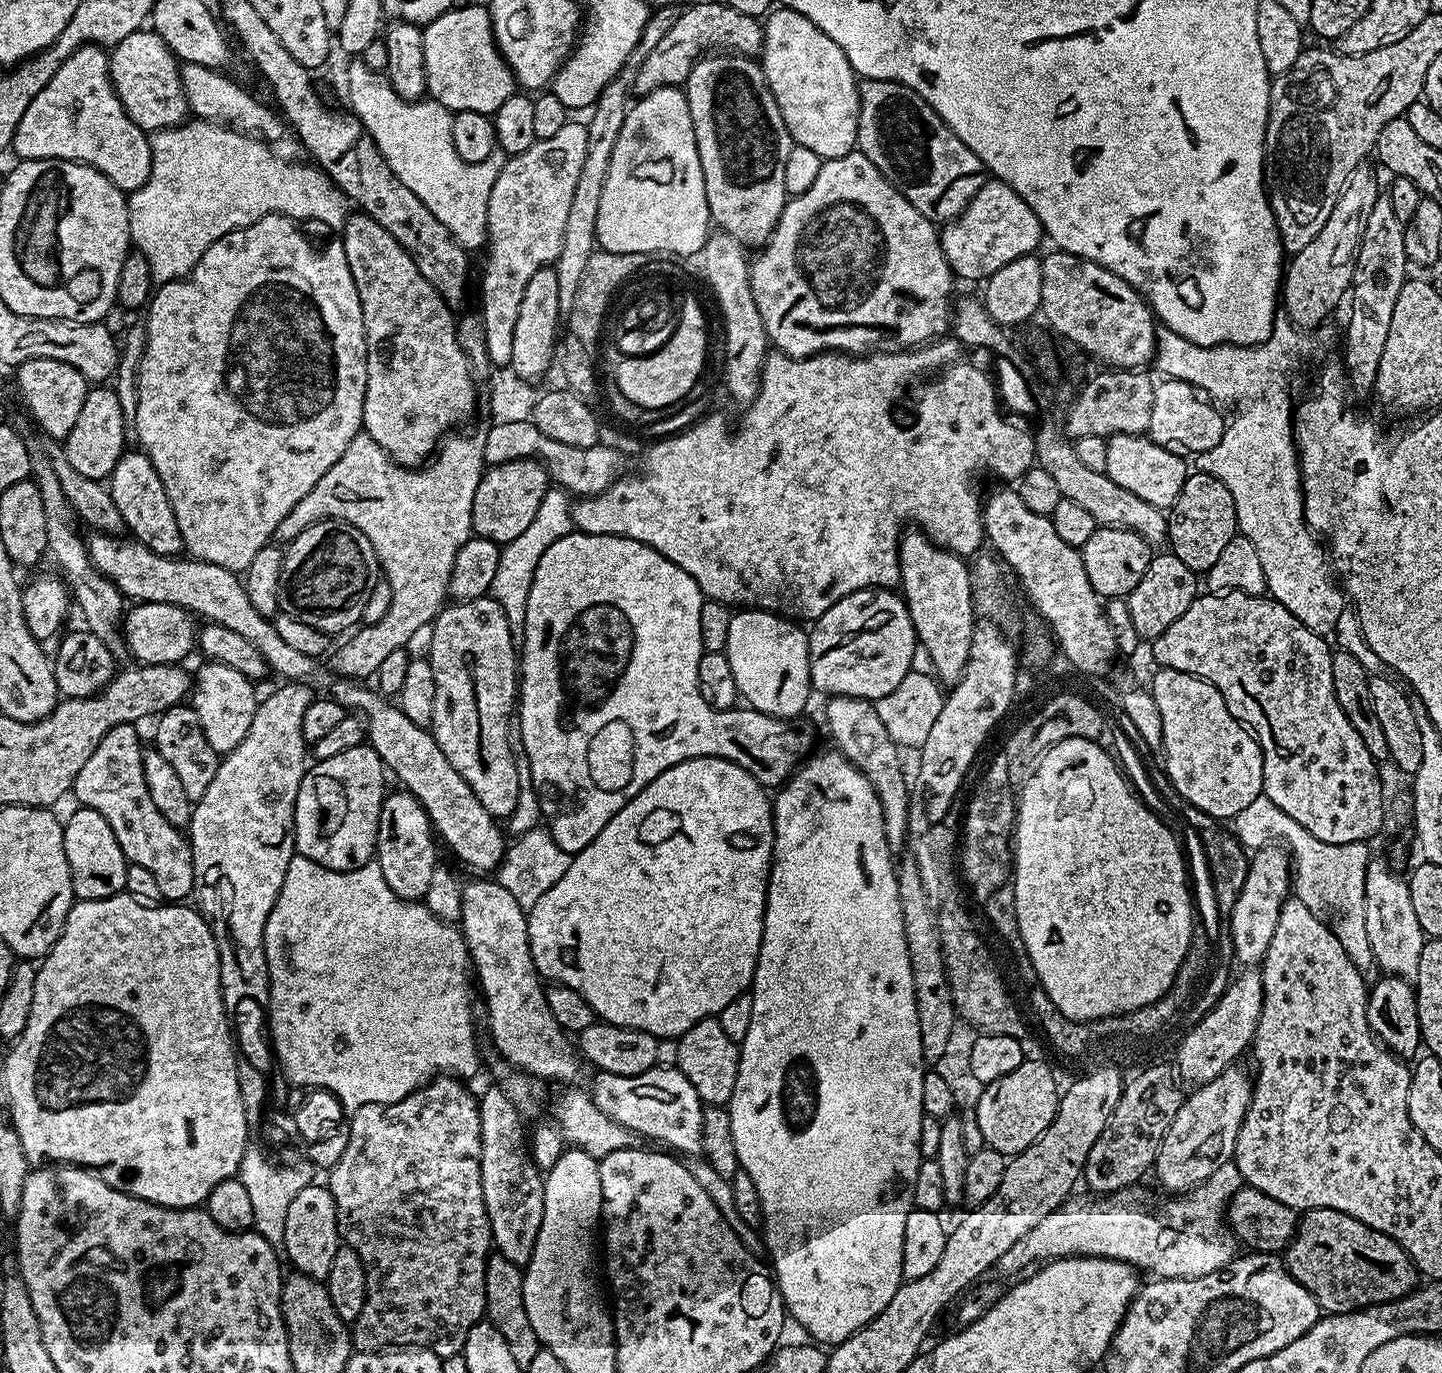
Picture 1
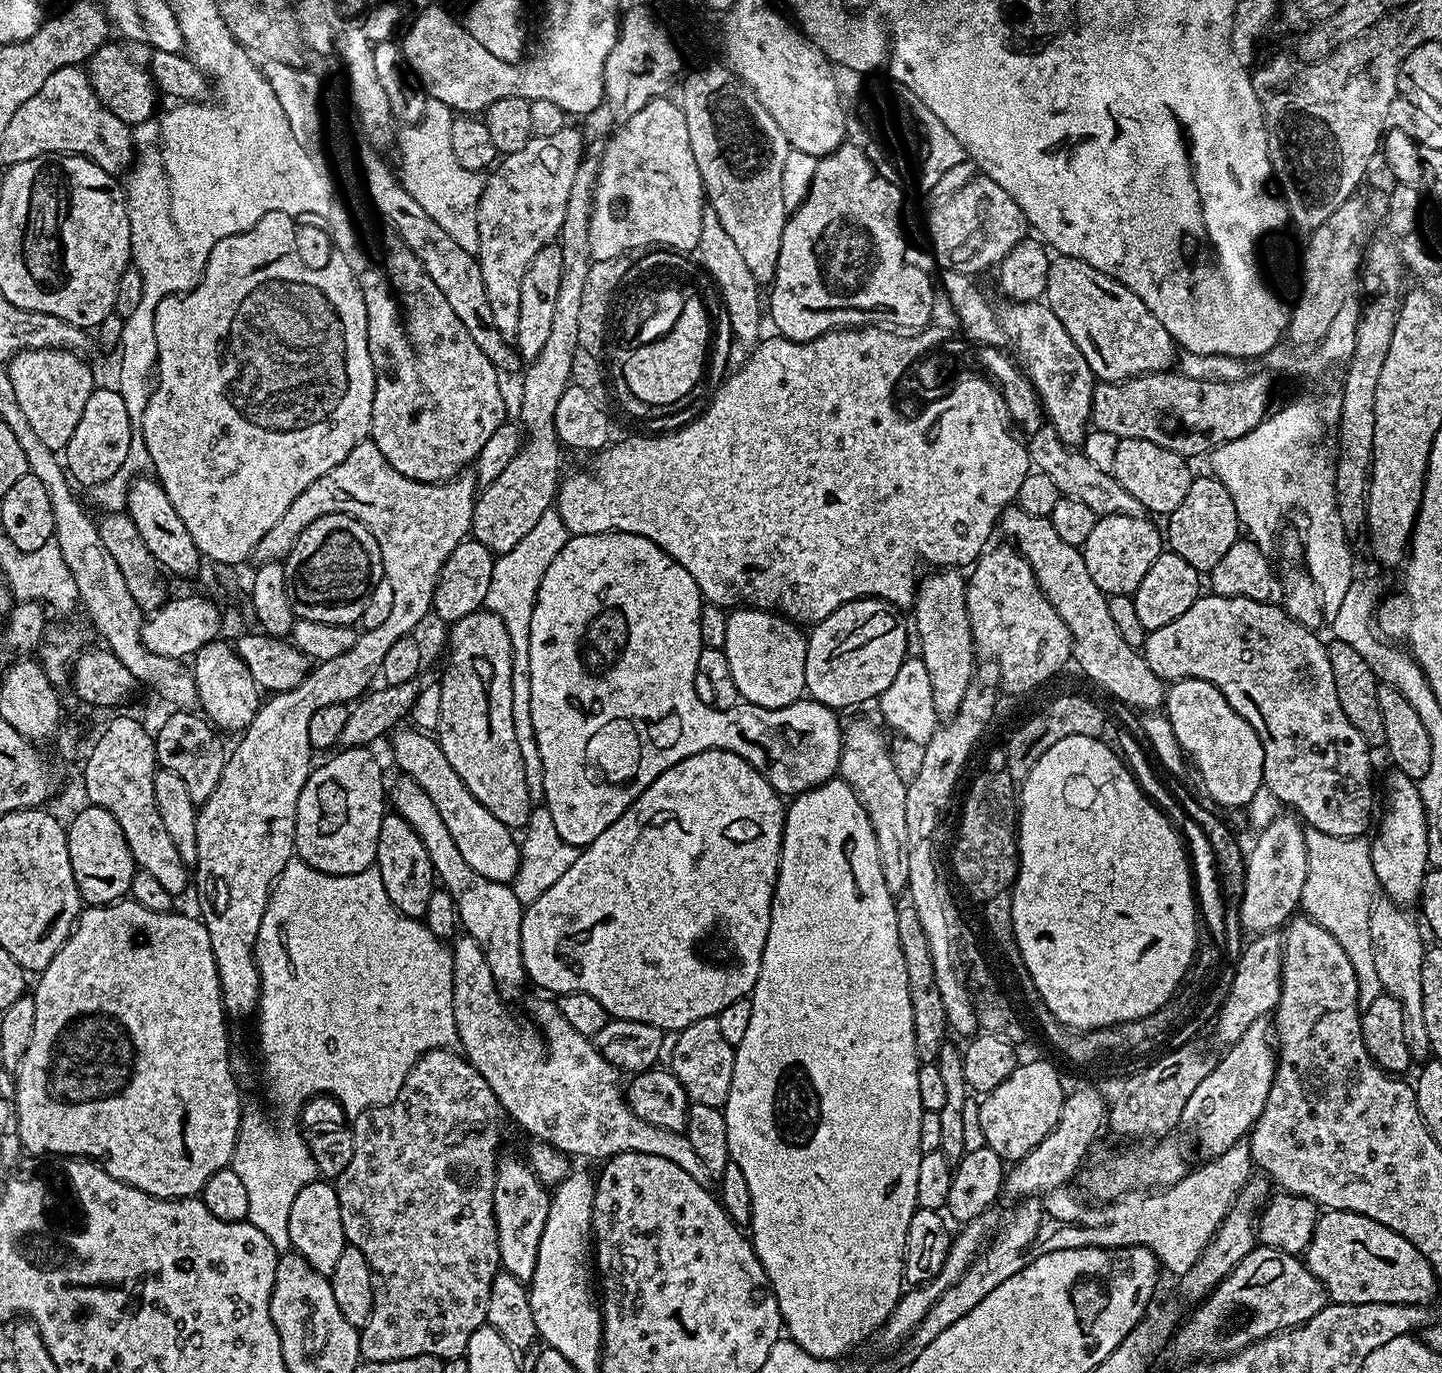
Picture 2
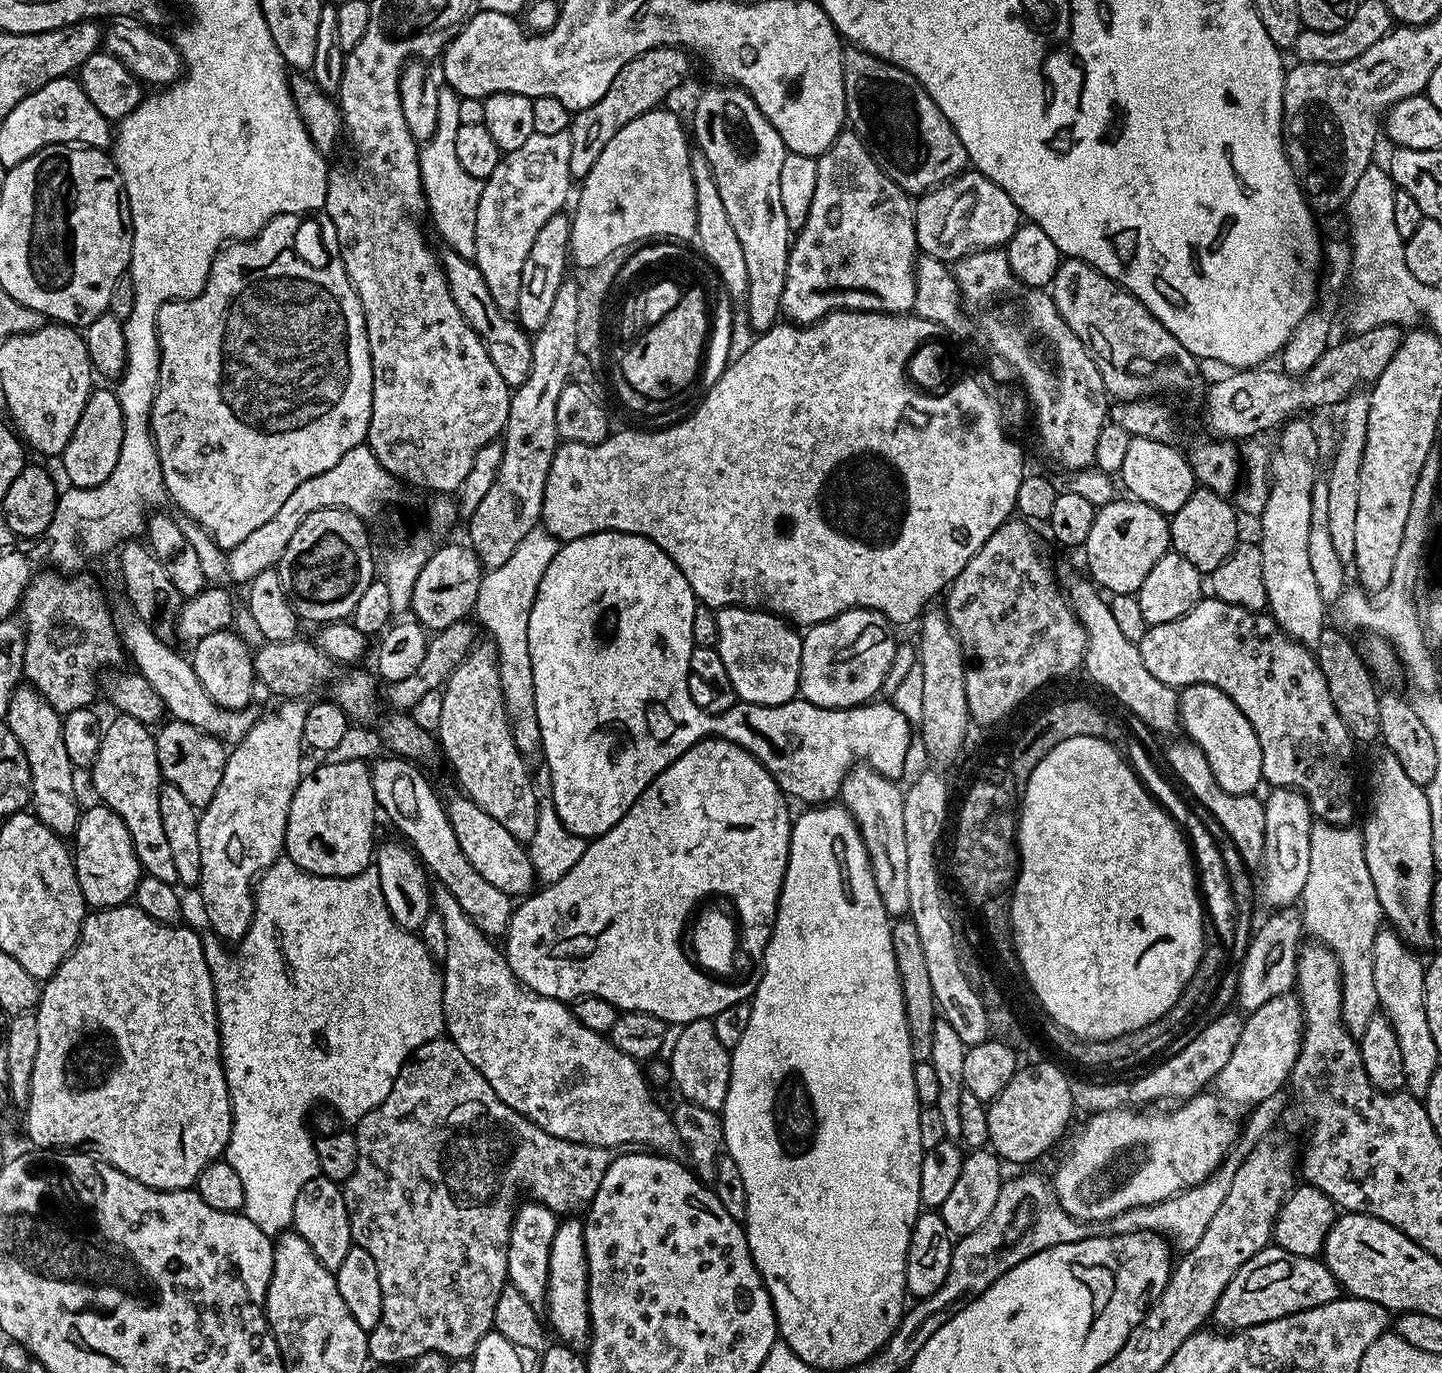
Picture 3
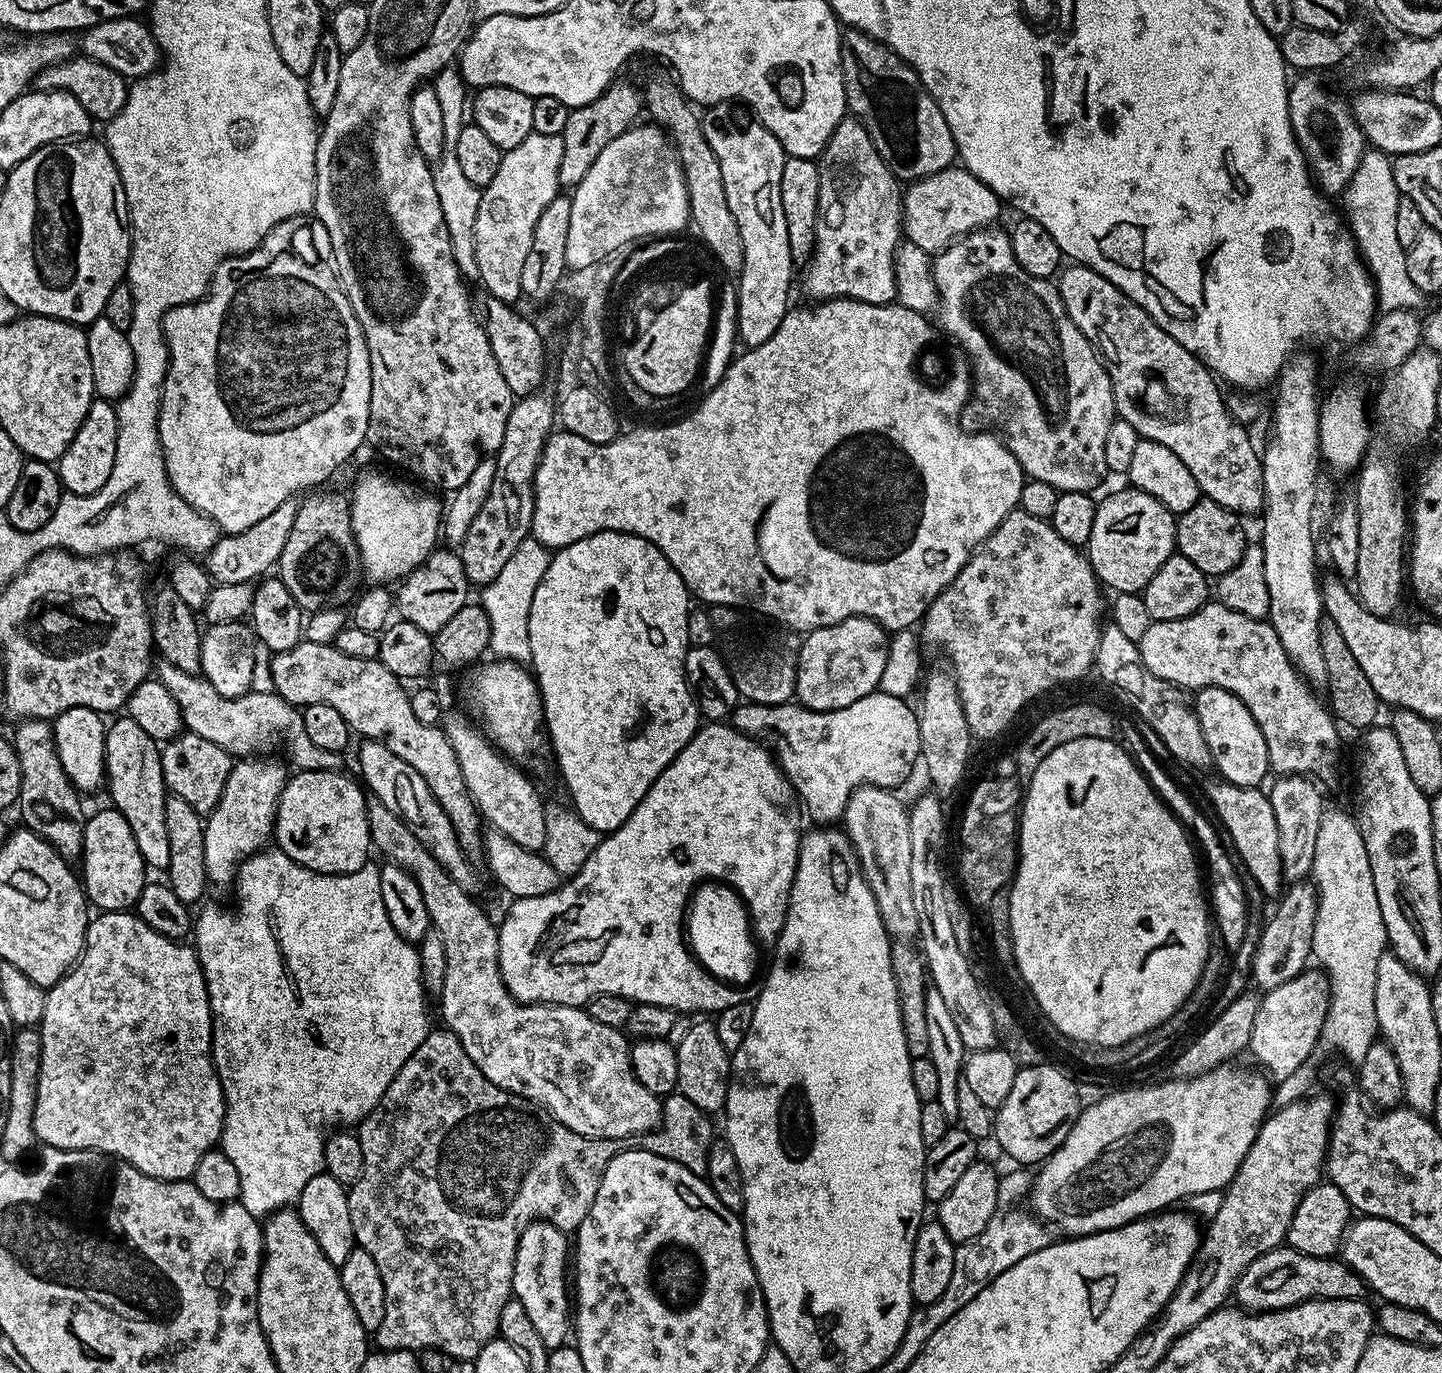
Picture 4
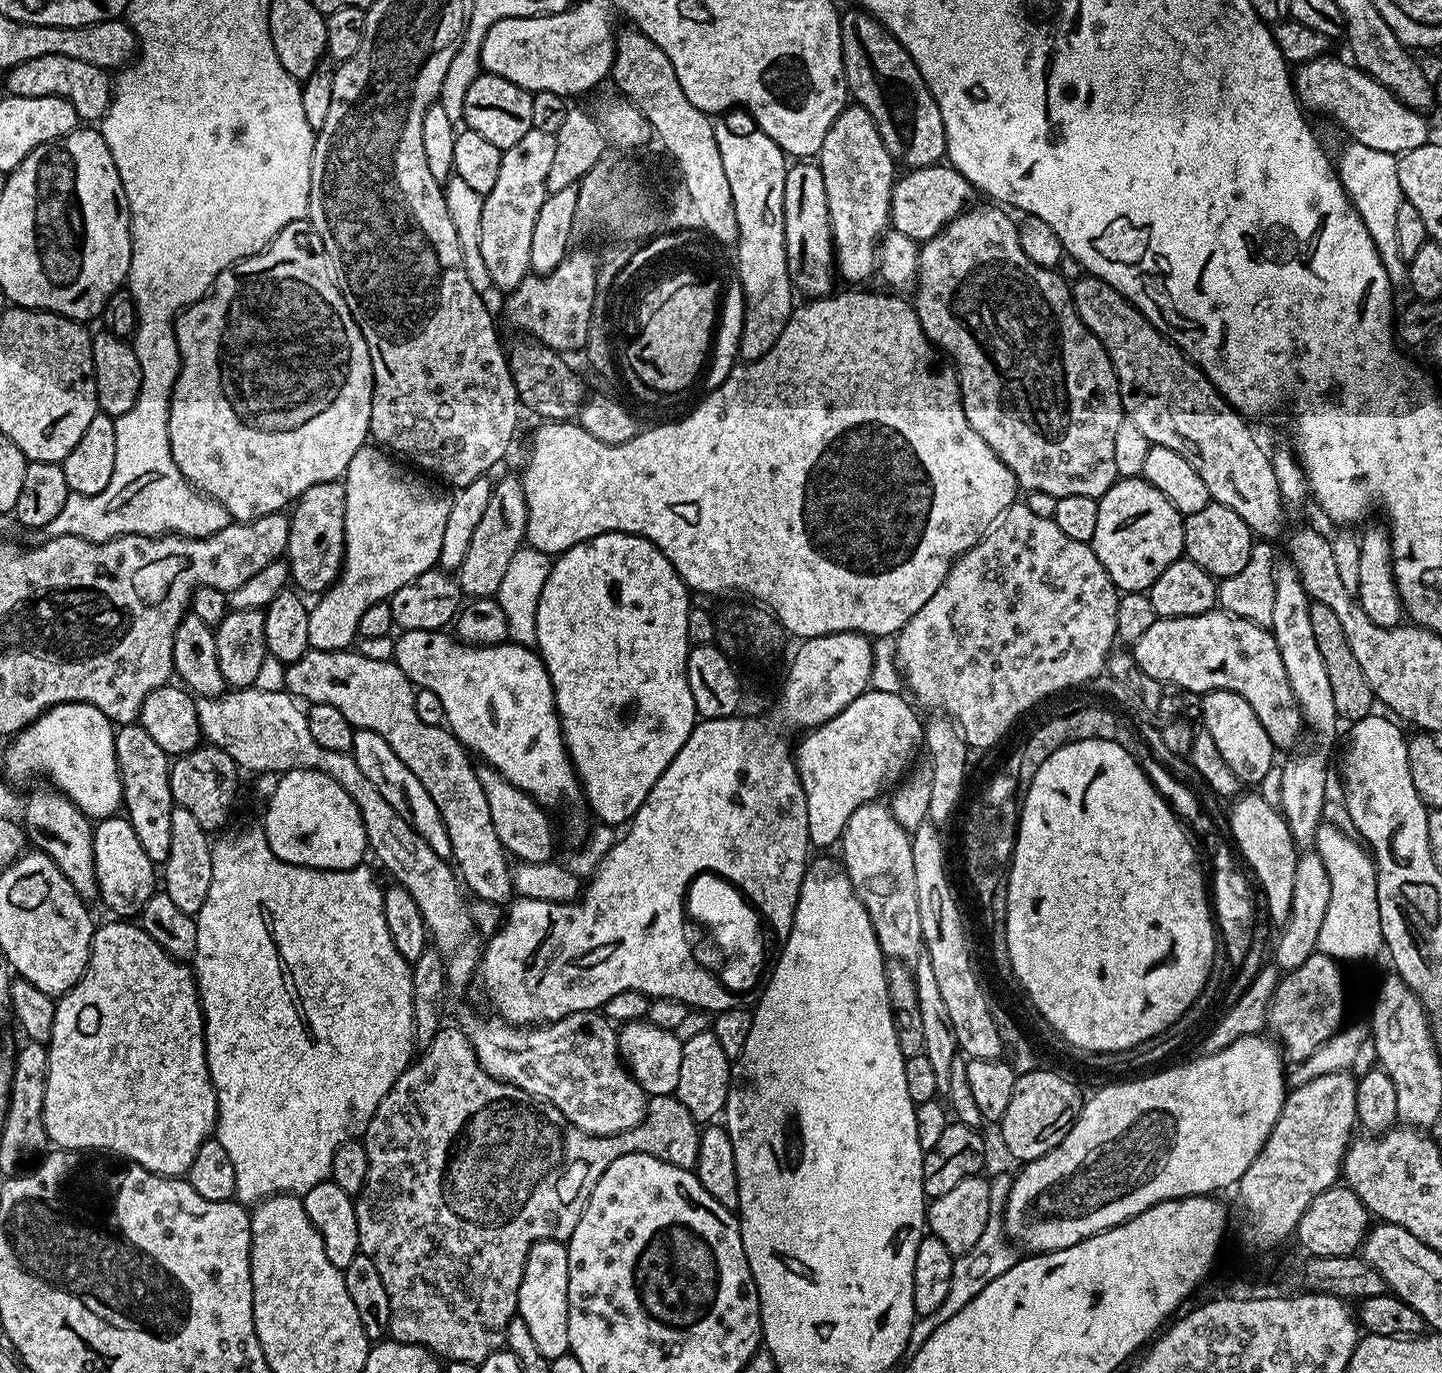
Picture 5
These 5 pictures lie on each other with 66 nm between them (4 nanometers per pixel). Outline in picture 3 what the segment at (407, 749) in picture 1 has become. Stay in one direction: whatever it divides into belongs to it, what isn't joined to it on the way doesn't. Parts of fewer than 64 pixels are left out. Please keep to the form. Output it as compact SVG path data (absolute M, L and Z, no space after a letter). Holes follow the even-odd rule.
M463 794L447 797L446 807L450 826L454 826L454 834L458 834L458 846L462 846L462 854L470 858L474 870L490 882L490 886L498 886L507 896L523 898L533 891L532 884L537 883L536 871L528 857L527 847L506 830L506 826L494 822L486 810L482 810Z

